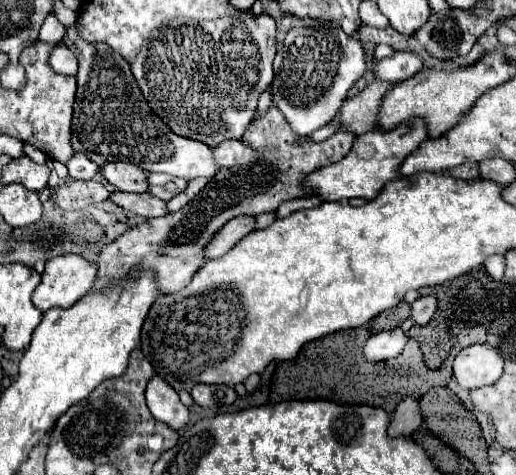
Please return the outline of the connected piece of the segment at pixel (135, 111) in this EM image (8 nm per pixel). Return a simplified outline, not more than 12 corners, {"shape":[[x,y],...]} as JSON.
{"shape":[[106,44],[78,58],[72,148],[98,166],[214,178],[204,142],[174,134]]}

